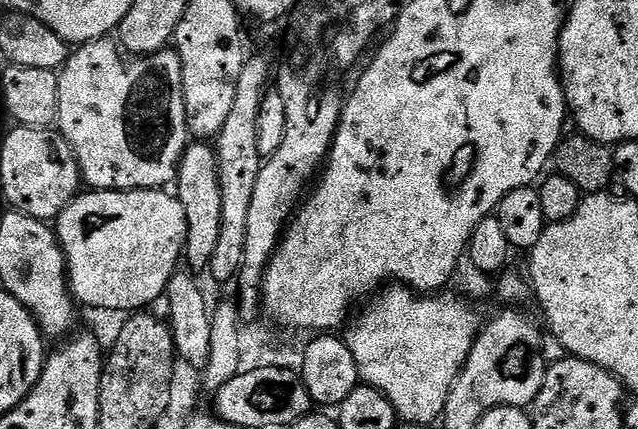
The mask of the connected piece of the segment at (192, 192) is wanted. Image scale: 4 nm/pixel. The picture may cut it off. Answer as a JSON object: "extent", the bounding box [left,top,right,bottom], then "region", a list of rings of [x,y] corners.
{"extent":[176,142,221,274],"region":[[[193,142],[185,149],[180,168],[177,170],[176,196],[186,211],[187,243],[184,263],[187,270],[194,274],[203,274],[213,258],[218,245],[221,230],[221,187],[218,179],[218,167],[215,148],[205,142]]]}

